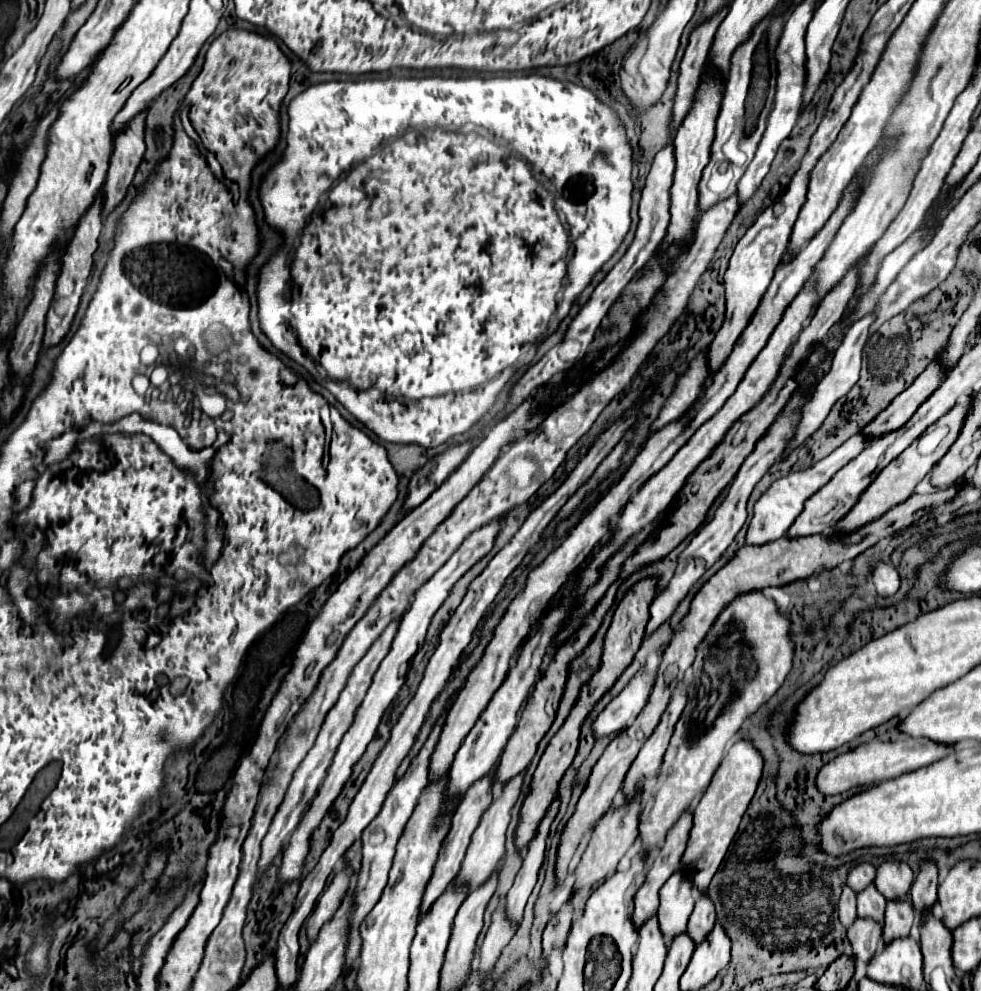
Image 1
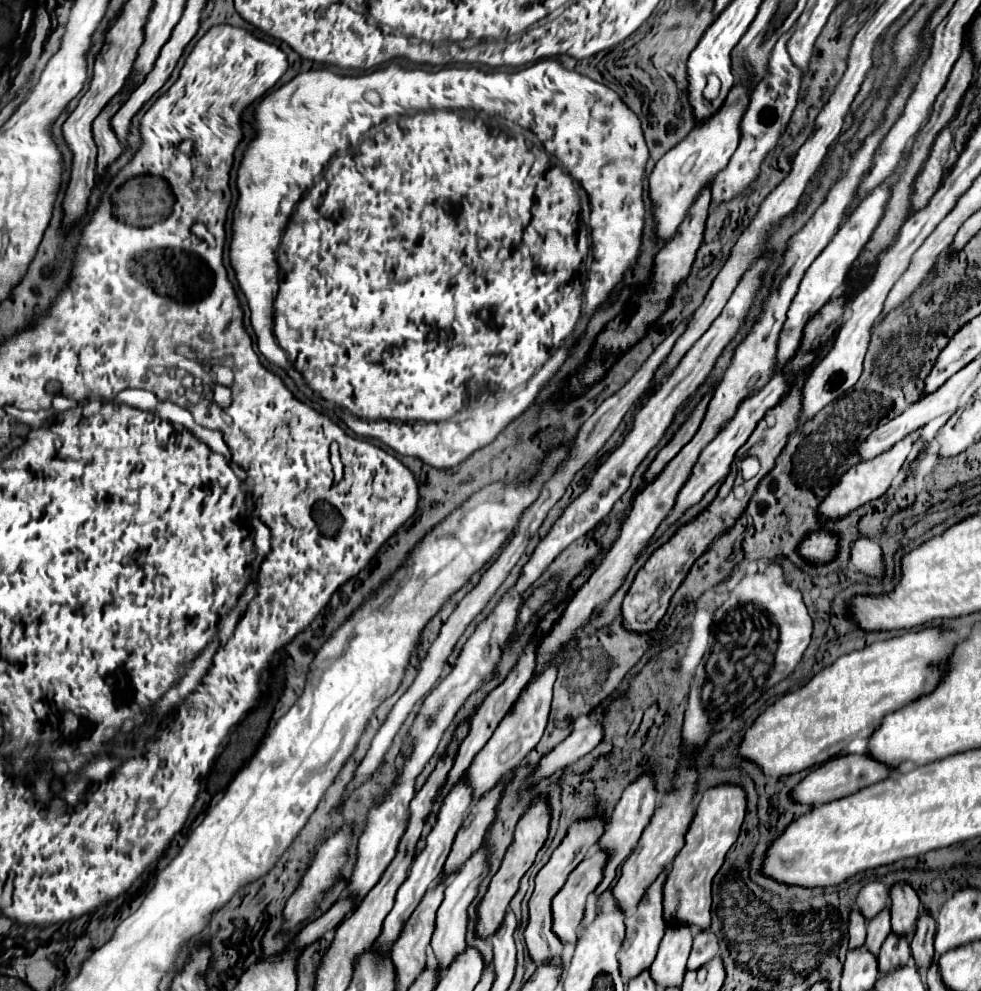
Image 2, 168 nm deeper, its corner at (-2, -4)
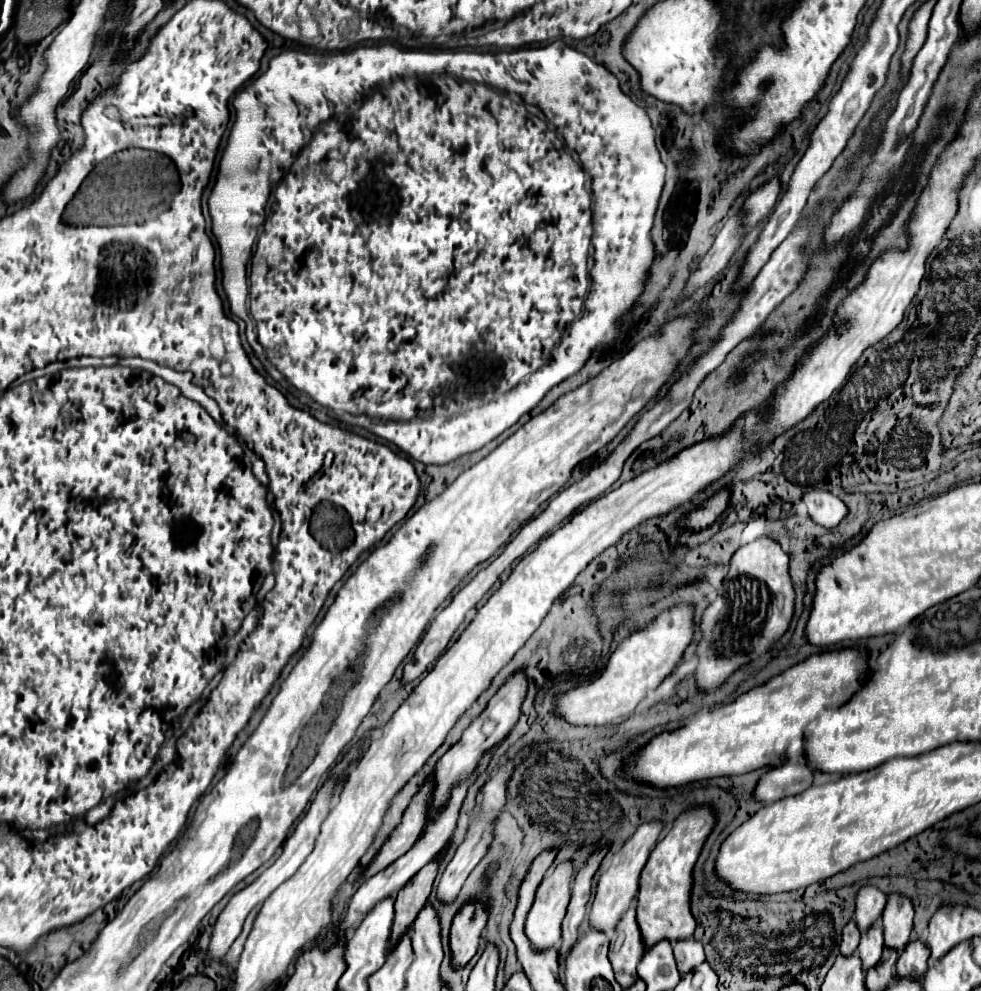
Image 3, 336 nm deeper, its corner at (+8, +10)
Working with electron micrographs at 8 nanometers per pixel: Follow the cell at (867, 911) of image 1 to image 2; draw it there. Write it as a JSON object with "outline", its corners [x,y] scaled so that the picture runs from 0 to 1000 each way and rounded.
{"outline":[[[901,916],[899,920],[895,920],[895,924],[891,924],[891,928],[887,926],[883,930],[883,938],[885,938],[885,947],[883,953],[891,959],[891,963],[895,963],[899,951],[903,949],[903,945],[907,942],[907,916]]]}

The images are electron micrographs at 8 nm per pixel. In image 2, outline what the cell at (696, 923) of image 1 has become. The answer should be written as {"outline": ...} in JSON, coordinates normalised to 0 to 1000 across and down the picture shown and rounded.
{"outline":[[[714,938],[707,942],[705,961],[701,967],[701,979],[712,979],[718,971],[728,967],[732,963],[732,947],[724,938]]]}

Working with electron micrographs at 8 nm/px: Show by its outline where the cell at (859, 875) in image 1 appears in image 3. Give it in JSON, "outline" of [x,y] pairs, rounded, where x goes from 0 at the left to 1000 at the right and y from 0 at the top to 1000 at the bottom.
{"outline":[[[881,894],[873,906],[871,926],[873,926],[875,938],[883,940],[899,924],[901,914],[903,914],[903,904],[891,894]]]}

